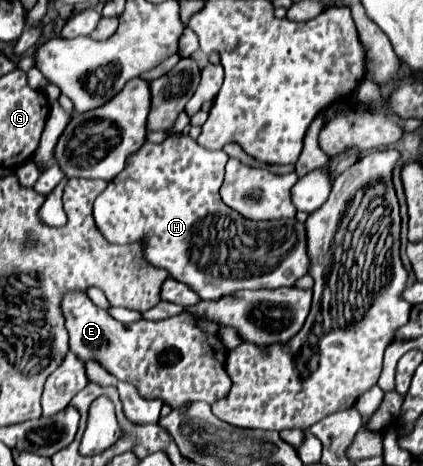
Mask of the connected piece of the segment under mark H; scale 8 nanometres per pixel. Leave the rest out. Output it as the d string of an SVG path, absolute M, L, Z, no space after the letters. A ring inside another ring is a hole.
M184 134L162 144L146 142L96 198L98 230L112 244L142 240L148 262L188 284L202 300L218 300L236 290L294 286L310 268L304 224L296 218L254 222L224 206L218 190L226 162L226 152L210 152Z

